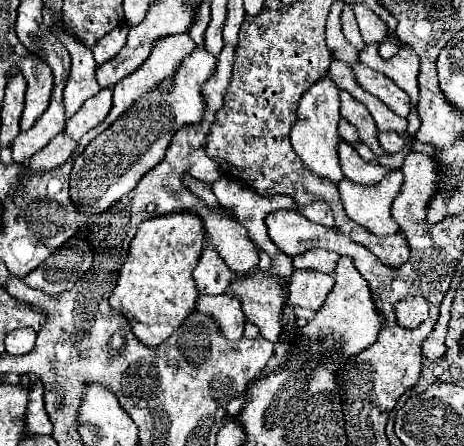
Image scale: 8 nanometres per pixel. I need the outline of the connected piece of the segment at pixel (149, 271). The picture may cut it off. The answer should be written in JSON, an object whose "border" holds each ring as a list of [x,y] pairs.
{"border":[[[170,213],[164,217],[152,217],[138,225],[138,233],[130,243],[128,259],[118,273],[118,281],[114,293],[110,297],[110,305],[120,309],[120,313],[128,319],[136,339],[148,347],[158,347],[164,343],[180,325],[182,321],[194,311],[198,289],[192,279],[192,269],[198,263],[198,257],[204,247],[204,227],[194,213]]]}

